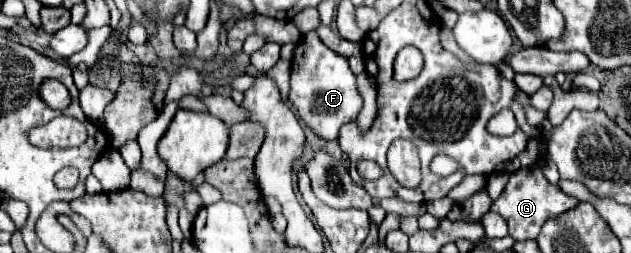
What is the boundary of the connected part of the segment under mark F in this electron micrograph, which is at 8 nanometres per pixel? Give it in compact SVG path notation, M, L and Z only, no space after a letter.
M310 31L296 45L292 55L292 77L290 77L290 103L296 107L300 119L322 139L334 141L338 129L356 119L362 109L362 97L356 89L356 77L348 67L348 59L328 49L316 31Z

